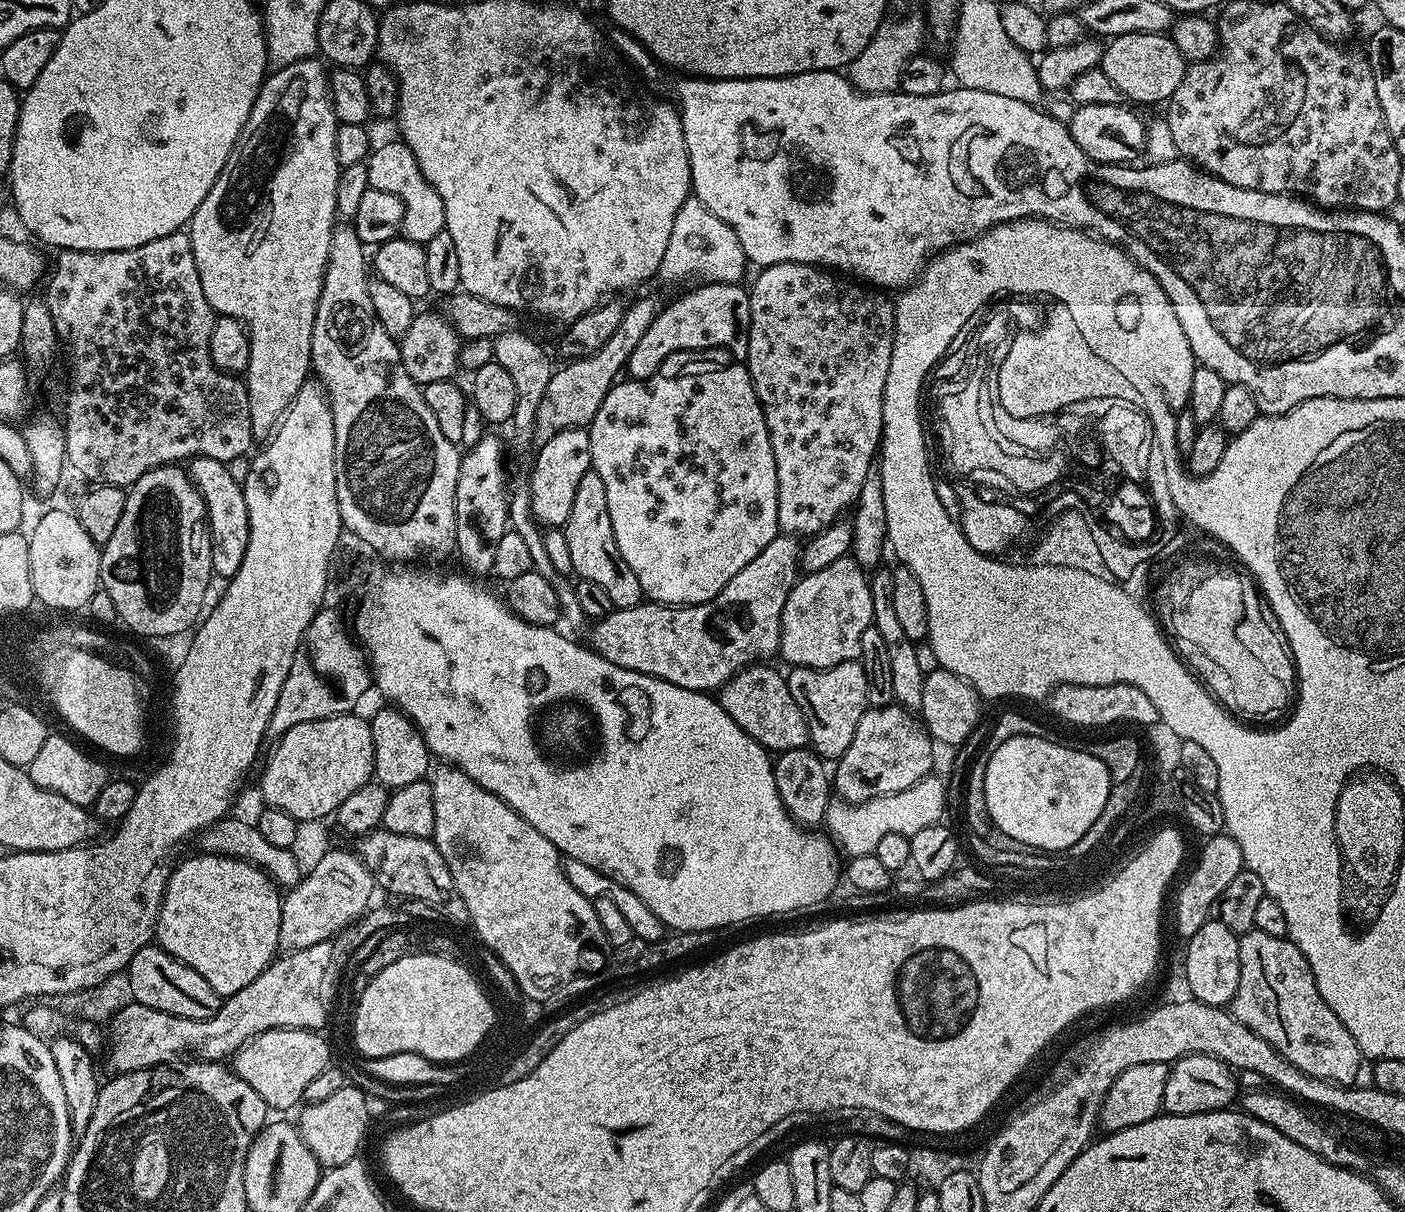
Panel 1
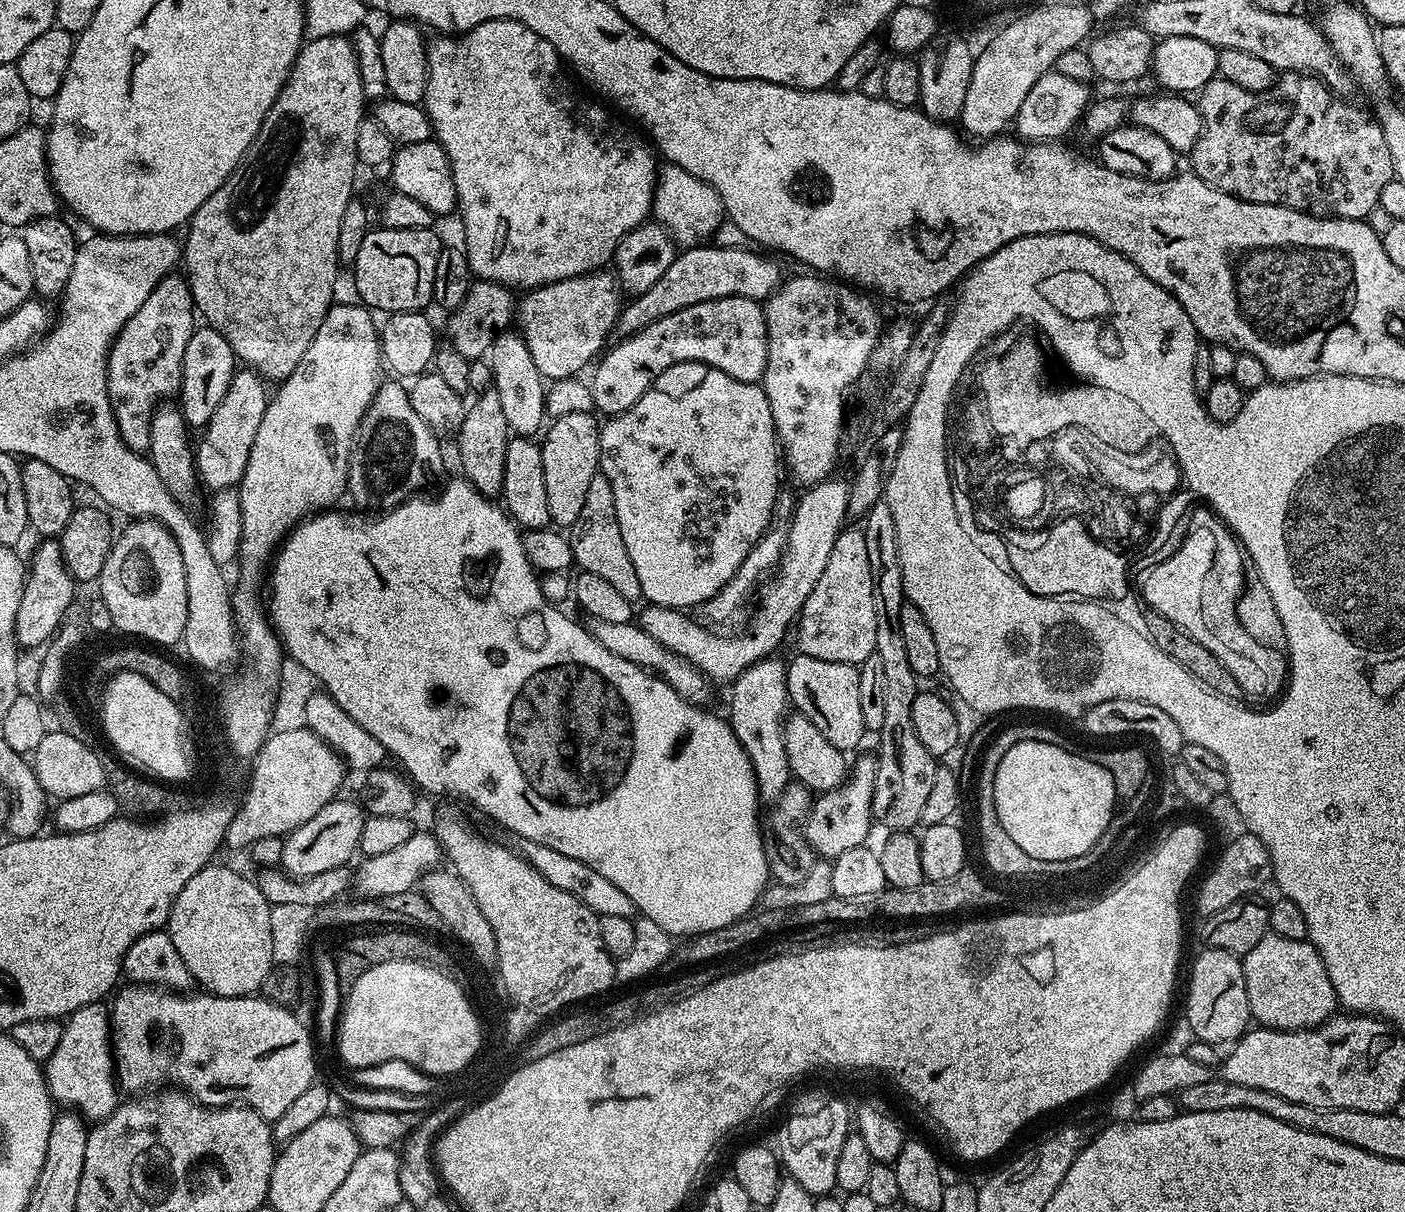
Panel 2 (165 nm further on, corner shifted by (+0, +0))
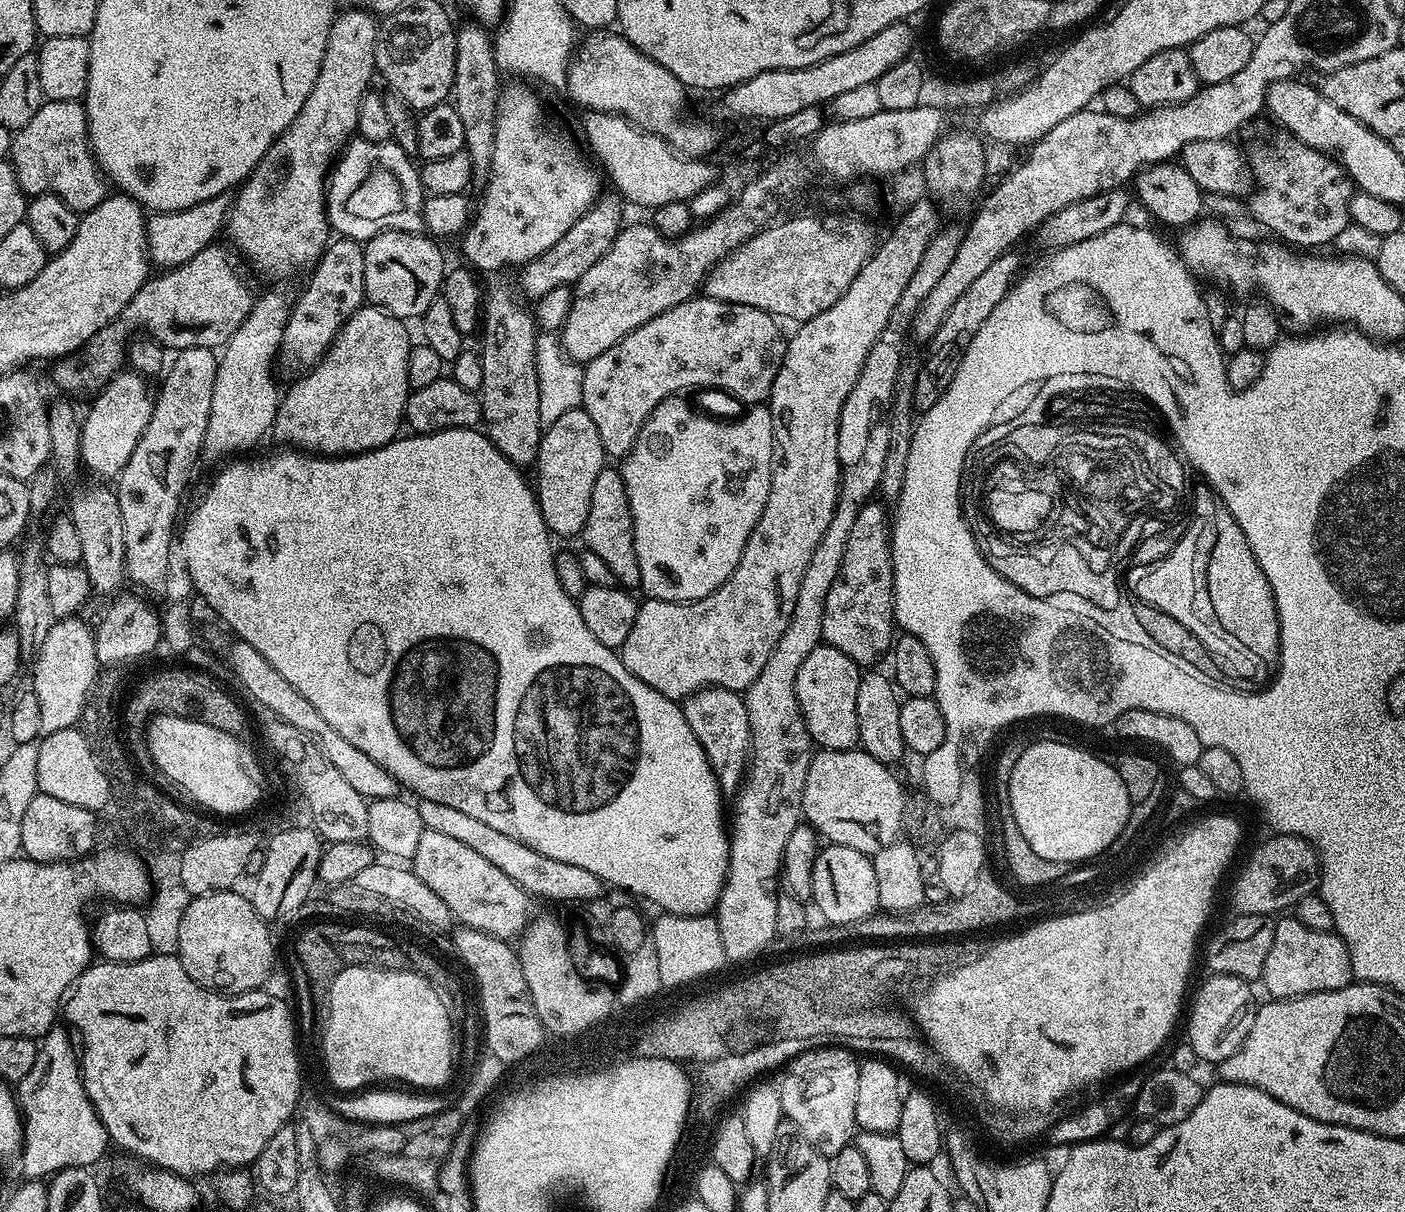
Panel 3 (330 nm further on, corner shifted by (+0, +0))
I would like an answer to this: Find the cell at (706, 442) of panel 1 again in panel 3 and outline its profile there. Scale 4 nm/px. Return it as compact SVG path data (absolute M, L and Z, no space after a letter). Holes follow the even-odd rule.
M683 395L667 396L658 407L646 418L634 446L619 465L622 482L626 482L626 498L630 502L632 529L634 530L634 554L638 554L638 570L640 571L640 588L645 597L654 600L678 600L687 602L706 598L714 590L721 588L734 574L738 562L742 558L742 550L746 550L746 542L758 522L762 518L762 510L766 510L766 498L770 498L770 474L772 473L772 419L767 406L752 406L745 416L737 420L715 420L712 416L703 416L695 412L684 401Z

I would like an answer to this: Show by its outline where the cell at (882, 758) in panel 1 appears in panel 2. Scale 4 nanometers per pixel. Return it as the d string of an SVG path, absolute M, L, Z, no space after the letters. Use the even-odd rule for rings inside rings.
M860 756L850 768L850 775L834 790L819 793L812 801L812 810L805 823L805 838L817 857L831 862L865 843L868 831L874 827L872 799L875 792L877 757Z

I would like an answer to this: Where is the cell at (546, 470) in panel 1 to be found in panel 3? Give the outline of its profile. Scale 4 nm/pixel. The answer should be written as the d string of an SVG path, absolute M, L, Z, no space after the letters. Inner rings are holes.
M583 407L567 411L553 425L543 429L540 437L540 449L534 465L534 471L536 471L534 491L537 500L540 501L542 518L553 537L579 537L583 533L586 518L590 514L590 494L594 494L594 482L604 467L606 467L606 453L602 446L602 438L598 438L598 429L594 427L590 414L586 414Z

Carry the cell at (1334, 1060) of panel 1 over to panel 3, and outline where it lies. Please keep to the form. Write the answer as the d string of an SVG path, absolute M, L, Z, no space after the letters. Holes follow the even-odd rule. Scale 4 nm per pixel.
M1292 914L1281 915L1275 925L1274 942L1270 946L1270 954L1266 954L1262 977L1262 985L1269 992L1269 997L1291 1000L1293 996L1329 992L1353 983L1348 947L1335 931L1310 930L1310 926L1302 926L1302 922L1298 922Z

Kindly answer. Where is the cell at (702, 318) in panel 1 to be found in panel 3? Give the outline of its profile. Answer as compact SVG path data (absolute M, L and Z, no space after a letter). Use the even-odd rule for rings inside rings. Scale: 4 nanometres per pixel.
M697 294L692 299L674 306L654 318L650 318L650 322L646 322L642 326L638 326L638 330L626 334L617 344L610 346L610 350L598 354L598 358L587 361L583 365L584 377L582 378L581 402L584 412L590 414L590 418L594 422L594 427L598 429L598 438L602 438L602 446L605 453L609 457L617 456L617 458L623 458L627 456L629 450L634 446L634 442L638 438L638 434L642 430L646 418L650 418L650 414L667 396L687 393L687 388L717 388L718 391L725 392L726 395L733 396L736 400L741 400L744 406L763 405L767 401L770 390L774 386L774 378L782 366L782 358L784 357L786 332L783 332L779 326L781 327L777 317L772 316L768 312L758 310L754 306L742 306L734 302L722 302L703 294Z

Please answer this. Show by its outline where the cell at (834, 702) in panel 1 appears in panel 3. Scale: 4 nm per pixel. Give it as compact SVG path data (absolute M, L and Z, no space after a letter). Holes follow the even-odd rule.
M821 642L802 662L796 679L796 697L806 722L806 730L812 735L813 745L824 750L846 750L860 743L858 734L858 682L861 665L856 664L842 650Z

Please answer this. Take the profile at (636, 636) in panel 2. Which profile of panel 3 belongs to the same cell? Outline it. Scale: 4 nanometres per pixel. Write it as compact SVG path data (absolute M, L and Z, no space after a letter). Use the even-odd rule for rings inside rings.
M699 688L693 696L682 701L682 707L686 722L690 722L690 730L694 730L694 738L698 738L720 784L721 793L735 793L744 782L752 754L750 718L746 714L743 695L725 688Z

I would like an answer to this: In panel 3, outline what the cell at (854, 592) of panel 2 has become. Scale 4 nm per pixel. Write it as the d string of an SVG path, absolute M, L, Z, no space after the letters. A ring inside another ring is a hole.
M869 502L860 508L858 518L854 521L853 528L850 529L850 538L846 538L846 554L842 554L842 566L838 570L838 578L834 578L834 586L830 586L830 594L826 594L826 610L822 614L822 634L823 643L834 646L834 650L842 650L846 658L861 666L876 666L880 659L889 655L894 643L894 597L892 595L892 546L890 543L890 516L884 513L883 503Z

